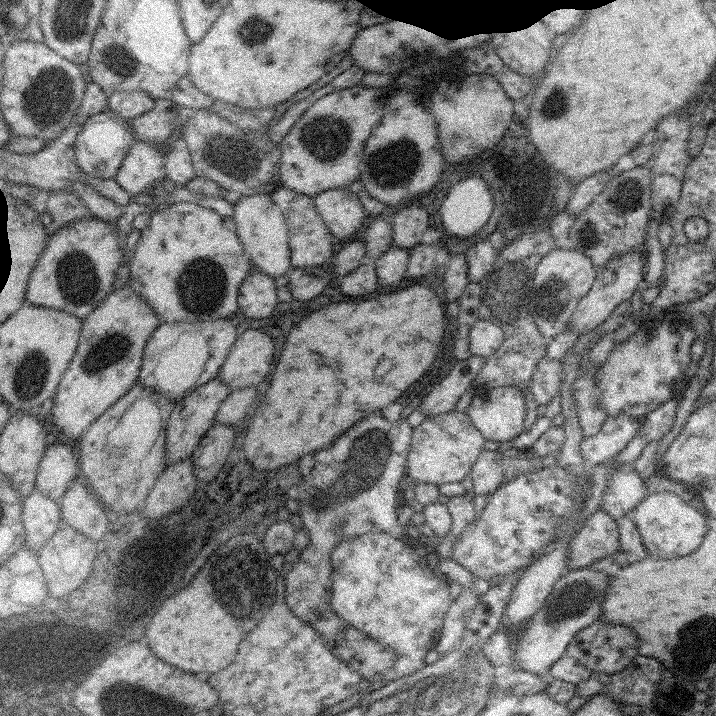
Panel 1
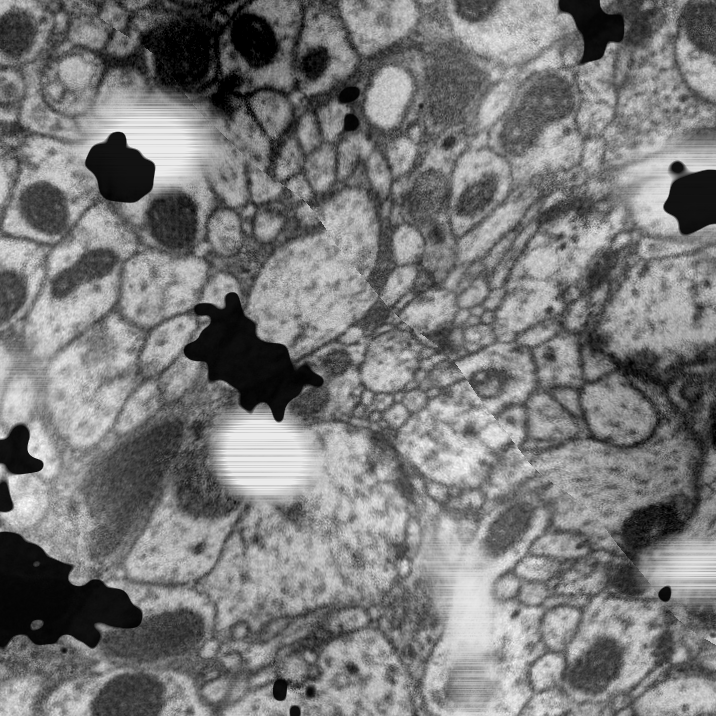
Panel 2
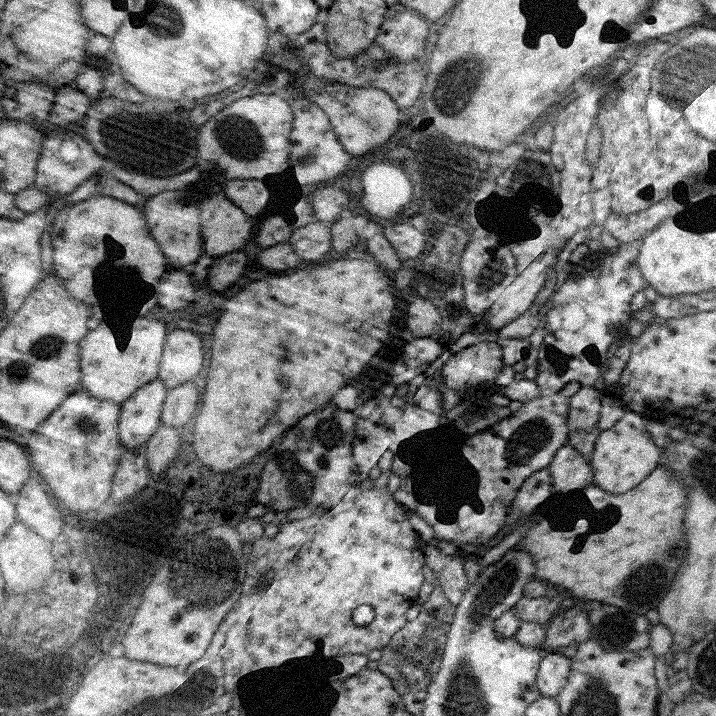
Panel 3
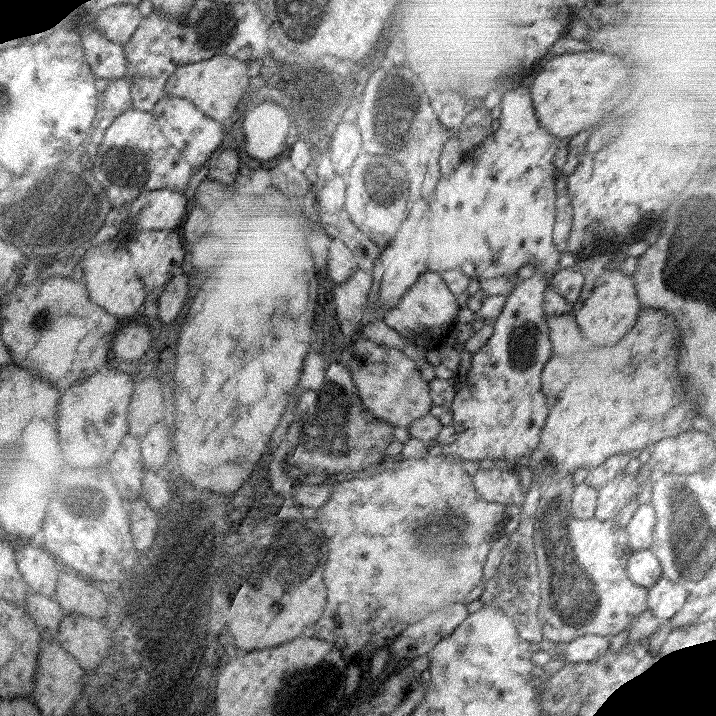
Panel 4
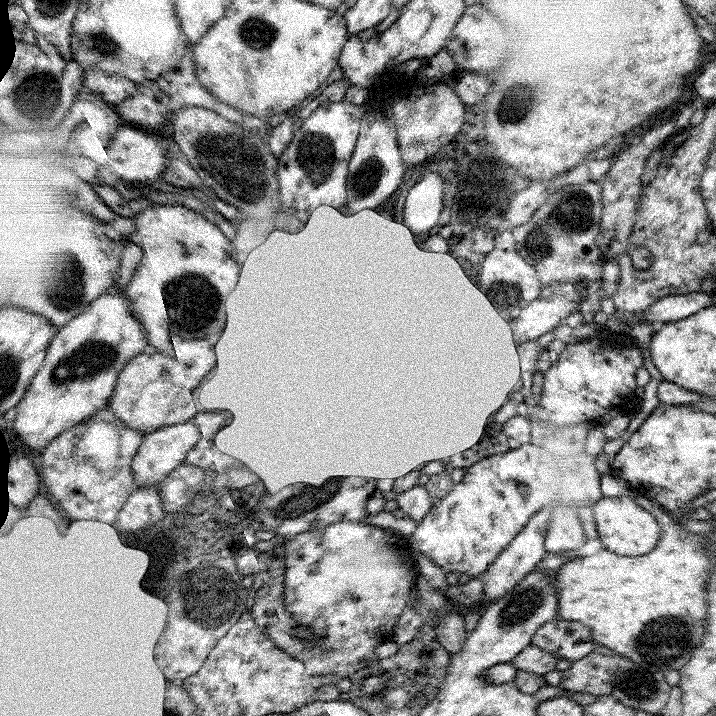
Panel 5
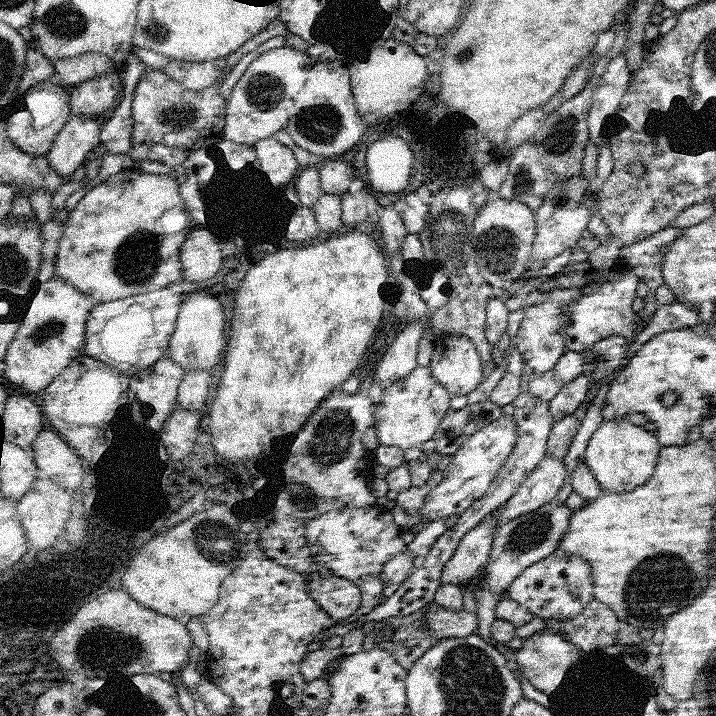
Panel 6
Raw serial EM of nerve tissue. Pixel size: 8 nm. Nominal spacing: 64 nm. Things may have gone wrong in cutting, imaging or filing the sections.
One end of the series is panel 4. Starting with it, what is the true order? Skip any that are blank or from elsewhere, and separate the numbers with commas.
4, 3, 2, 5, 1, 6

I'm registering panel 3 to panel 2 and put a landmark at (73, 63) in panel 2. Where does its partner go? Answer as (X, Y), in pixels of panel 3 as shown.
(11, 136)

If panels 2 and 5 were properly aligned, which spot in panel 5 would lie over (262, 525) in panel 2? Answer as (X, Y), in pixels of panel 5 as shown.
(248, 643)

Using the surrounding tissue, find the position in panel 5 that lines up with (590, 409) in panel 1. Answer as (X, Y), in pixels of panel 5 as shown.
(548, 405)

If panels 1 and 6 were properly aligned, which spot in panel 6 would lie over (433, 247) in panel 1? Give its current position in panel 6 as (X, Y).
(364, 191)

